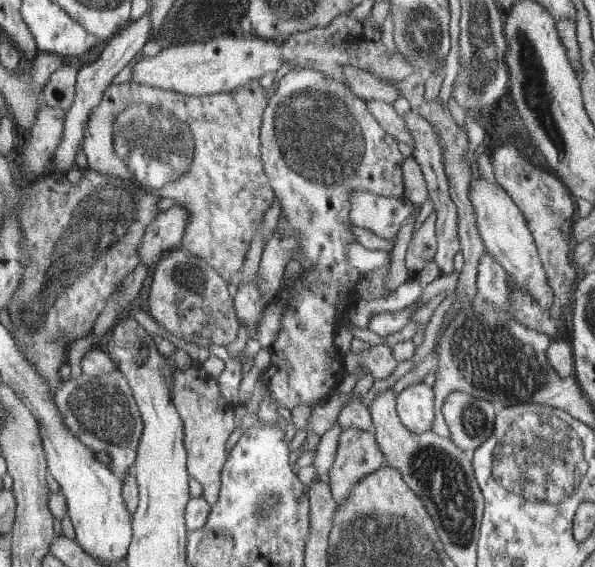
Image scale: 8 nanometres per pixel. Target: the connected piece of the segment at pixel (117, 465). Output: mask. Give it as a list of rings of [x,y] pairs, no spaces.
[[[119,369],[99,377],[82,373],[77,378],[64,379],[55,395],[57,409],[61,410],[67,429],[85,447],[97,453],[107,451],[112,457],[107,466],[109,471],[124,482],[129,471],[135,467],[141,437],[144,435],[143,415],[127,378]]]

